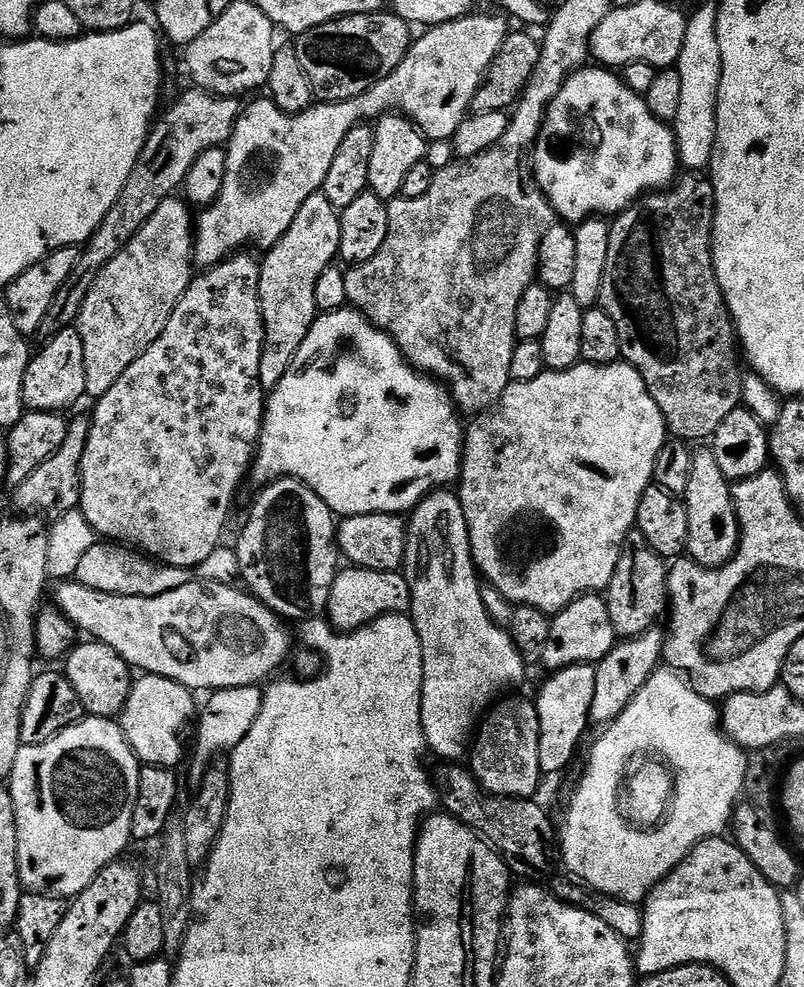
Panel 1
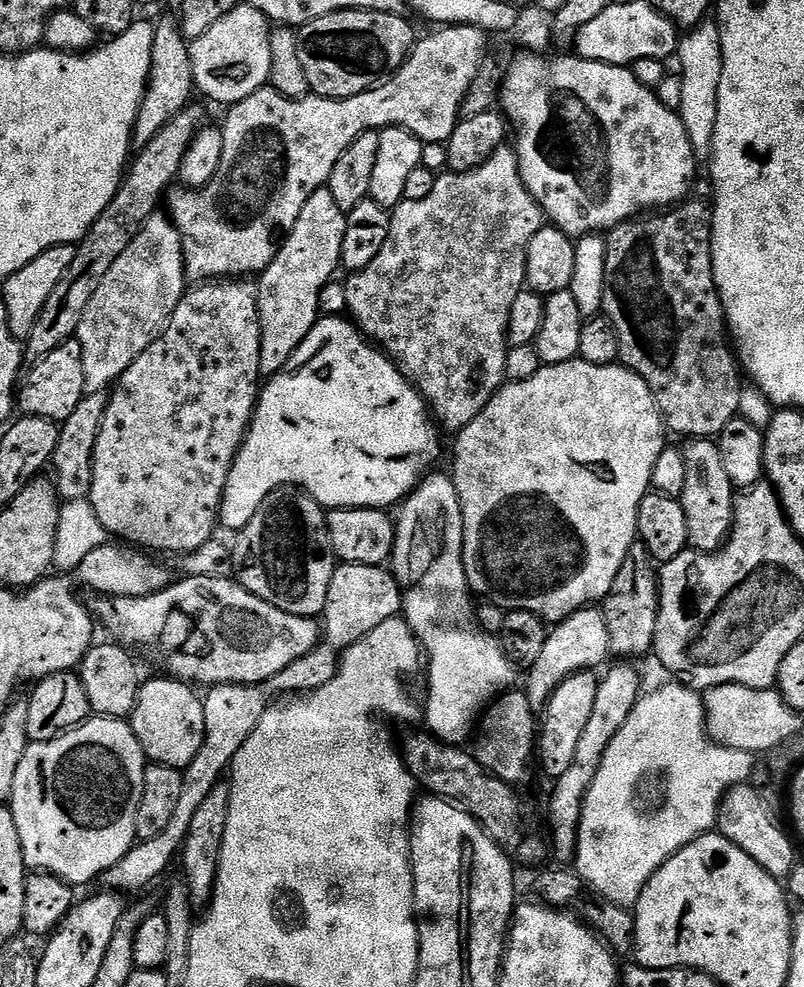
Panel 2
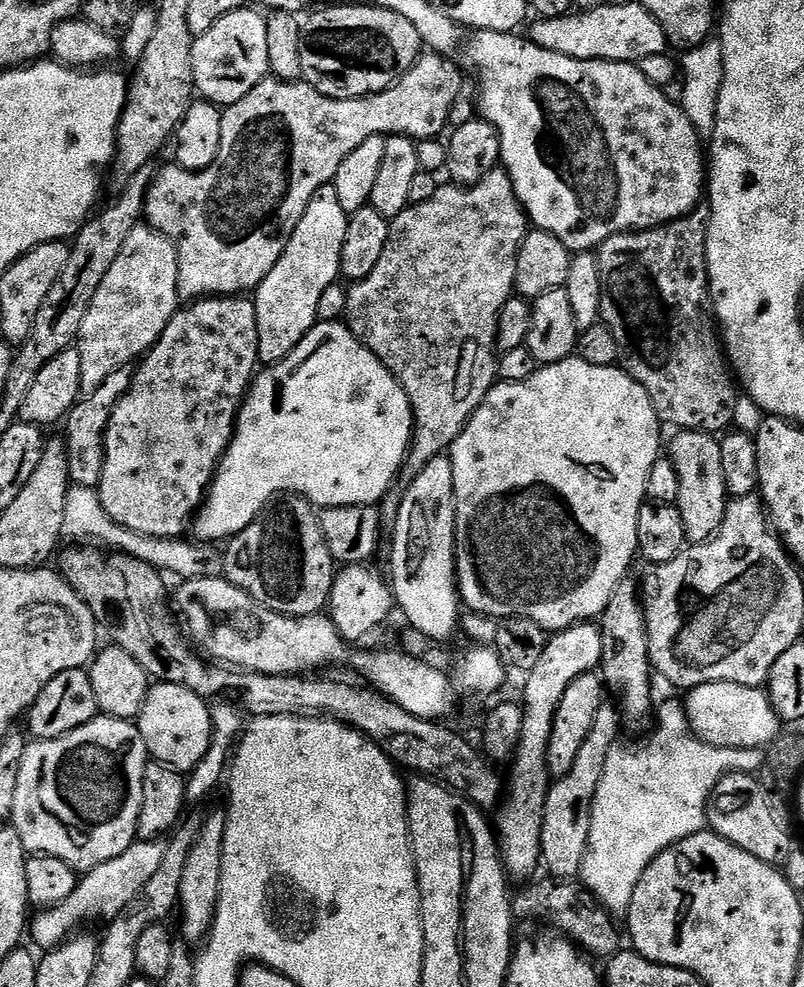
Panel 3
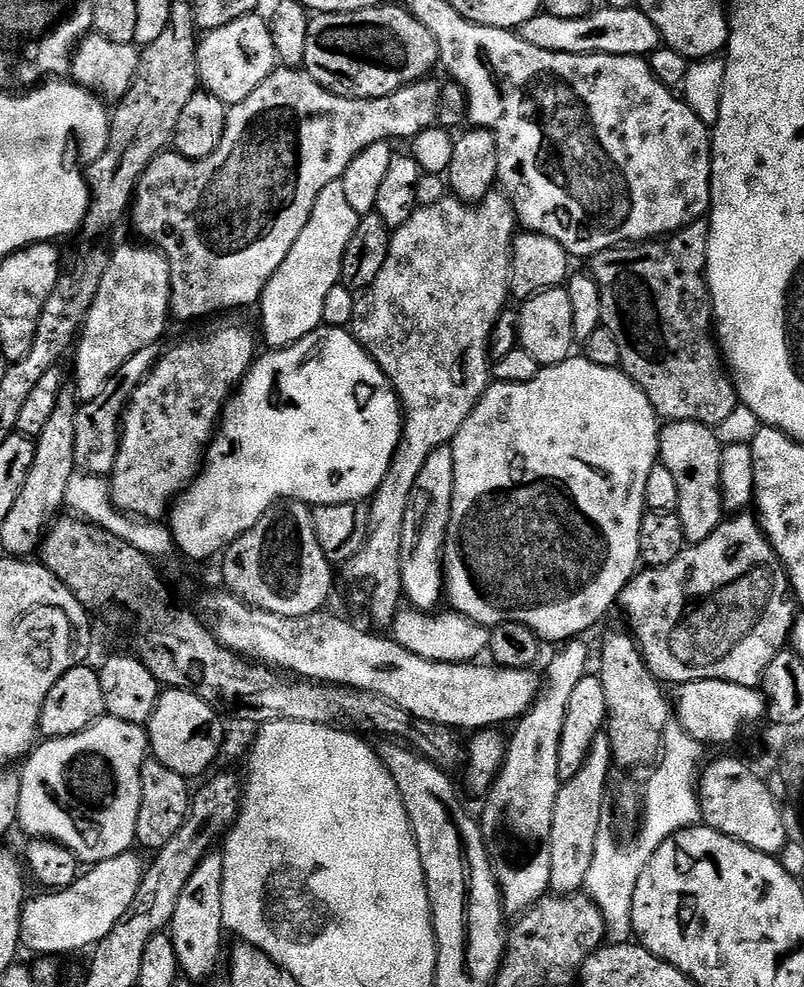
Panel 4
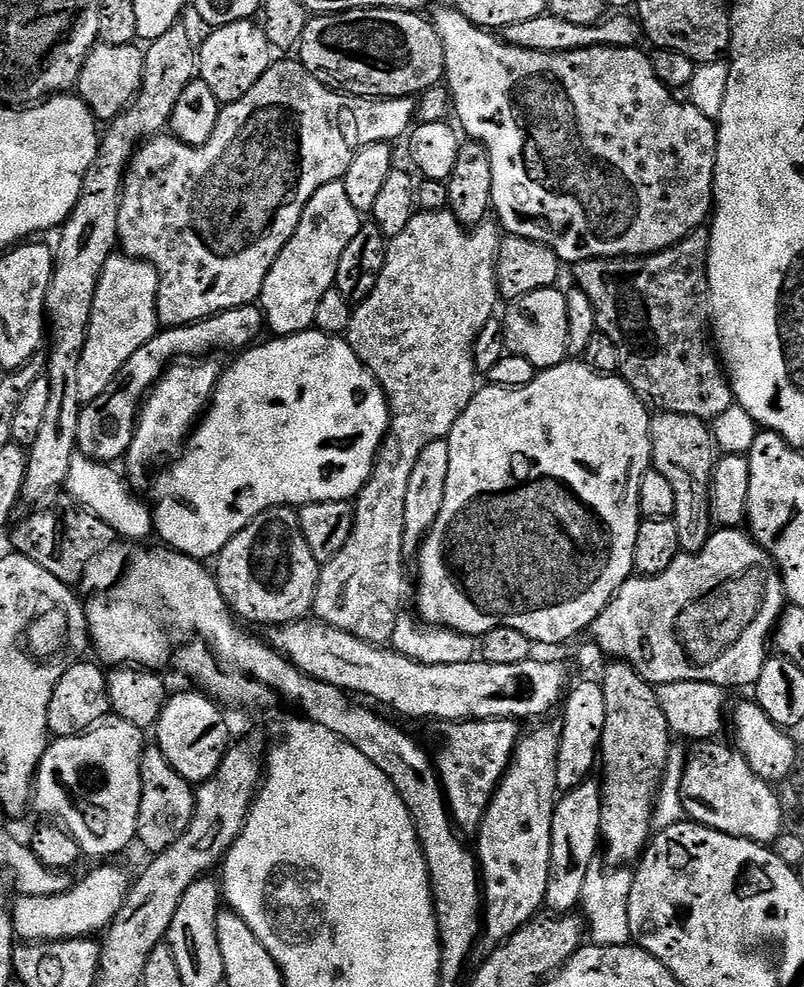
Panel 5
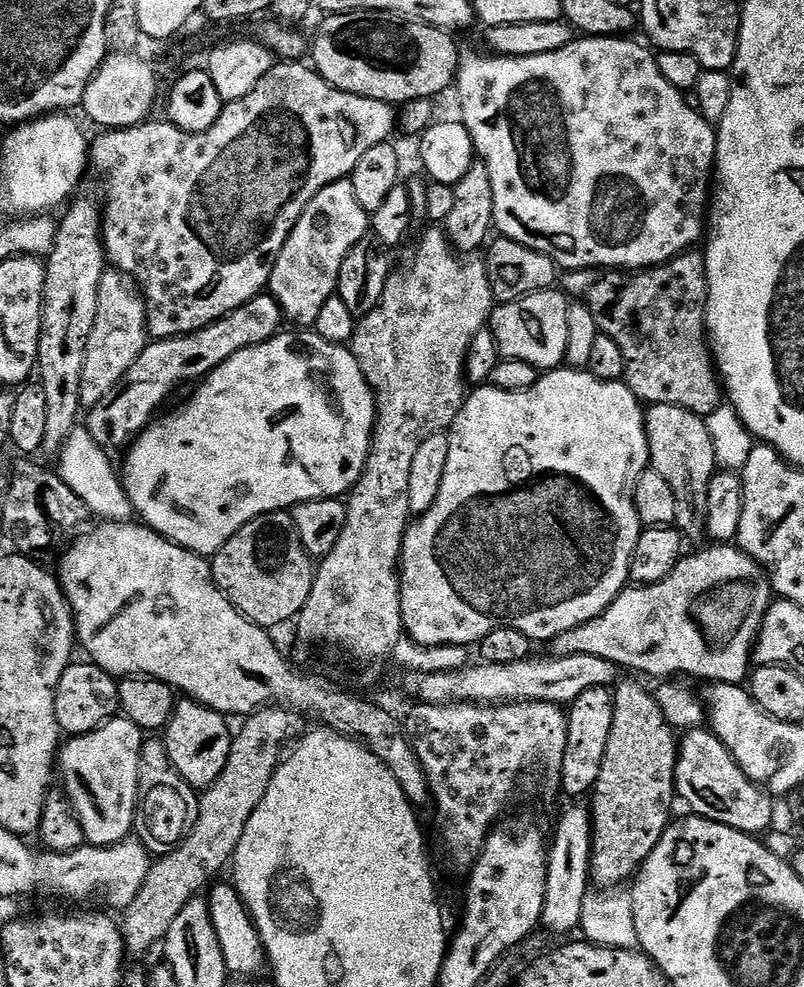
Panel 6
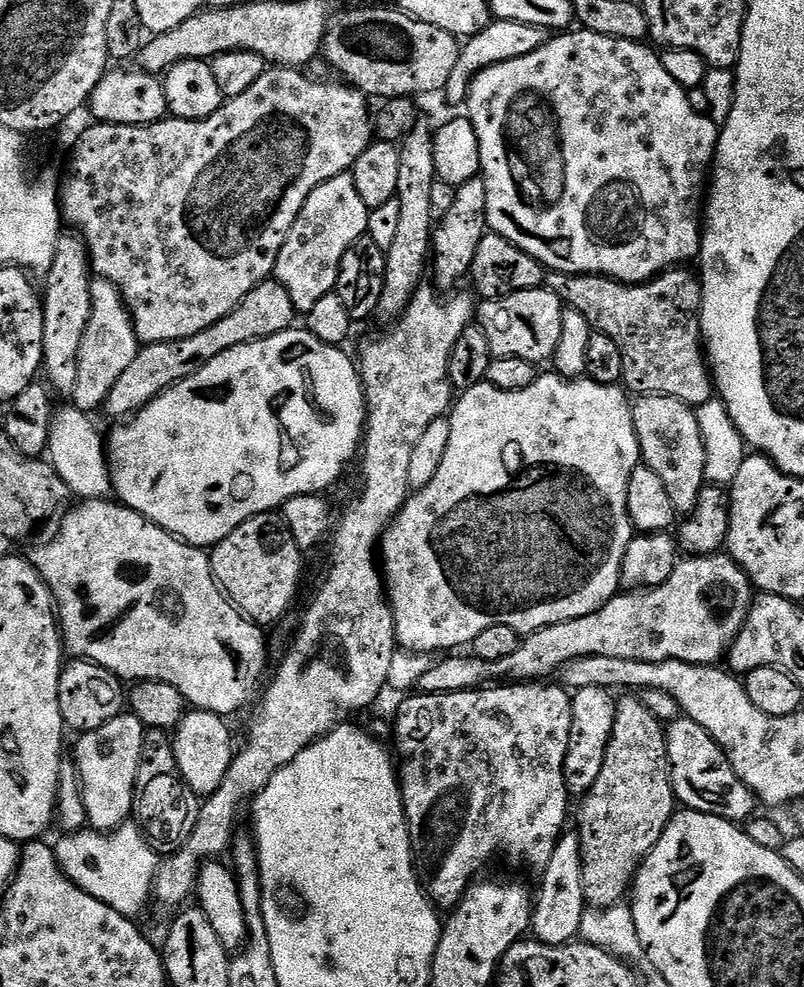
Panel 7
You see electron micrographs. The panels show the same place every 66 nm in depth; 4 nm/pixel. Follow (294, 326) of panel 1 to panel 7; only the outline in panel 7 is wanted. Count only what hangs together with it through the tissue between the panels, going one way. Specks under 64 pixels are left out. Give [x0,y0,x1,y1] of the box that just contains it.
[274,171,369,314]

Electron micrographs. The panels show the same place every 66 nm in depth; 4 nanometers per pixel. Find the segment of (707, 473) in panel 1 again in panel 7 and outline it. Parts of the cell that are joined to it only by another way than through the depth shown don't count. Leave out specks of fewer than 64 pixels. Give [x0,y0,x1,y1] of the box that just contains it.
[632,395,706,514]

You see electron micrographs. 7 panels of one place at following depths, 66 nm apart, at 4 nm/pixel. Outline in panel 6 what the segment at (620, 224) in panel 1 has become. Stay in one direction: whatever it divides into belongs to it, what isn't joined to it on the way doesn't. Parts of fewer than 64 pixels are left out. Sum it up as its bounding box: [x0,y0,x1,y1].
[558,251,722,418]

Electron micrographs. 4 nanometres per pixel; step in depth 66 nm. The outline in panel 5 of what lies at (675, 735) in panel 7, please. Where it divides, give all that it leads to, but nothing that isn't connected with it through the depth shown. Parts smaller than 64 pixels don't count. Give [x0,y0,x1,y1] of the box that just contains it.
[680,742,785,845]

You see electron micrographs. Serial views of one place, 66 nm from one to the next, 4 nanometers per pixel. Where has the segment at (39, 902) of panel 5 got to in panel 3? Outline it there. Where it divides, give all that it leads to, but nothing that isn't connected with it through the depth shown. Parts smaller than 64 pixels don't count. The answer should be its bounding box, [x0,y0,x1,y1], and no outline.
[30,839,168,952]

